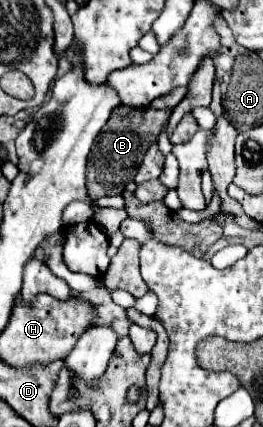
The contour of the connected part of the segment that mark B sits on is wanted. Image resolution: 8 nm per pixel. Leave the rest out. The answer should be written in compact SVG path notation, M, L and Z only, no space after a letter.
M127 105L115 107L107 125L97 135L87 163L87 191L91 199L123 193L125 185L135 179L137 167L143 161L143 155L157 141L159 133L167 125L169 115L171 115L171 109L155 111L151 107L145 107L145 109L133 109Z

